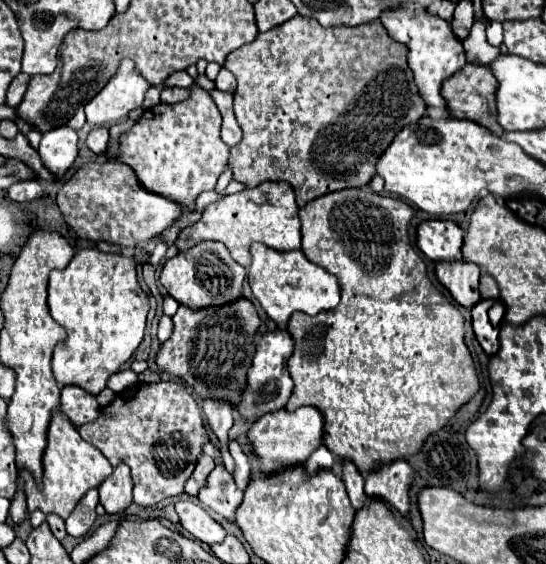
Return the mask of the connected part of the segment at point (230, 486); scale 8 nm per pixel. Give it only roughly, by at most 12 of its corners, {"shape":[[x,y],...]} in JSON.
{"shape":[[215,462],[197,498],[227,520],[243,492]]}

